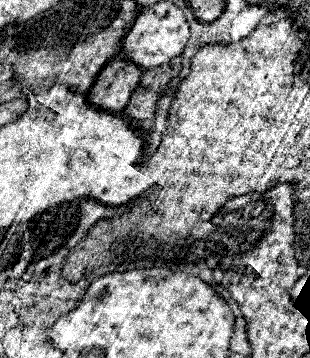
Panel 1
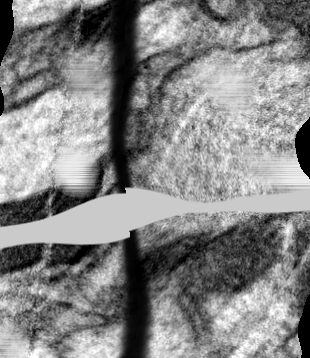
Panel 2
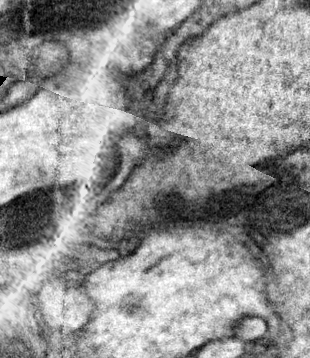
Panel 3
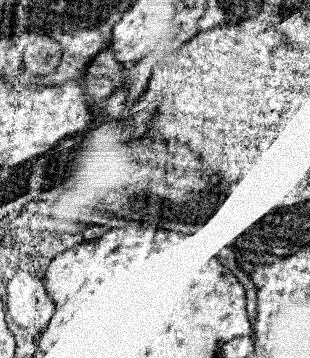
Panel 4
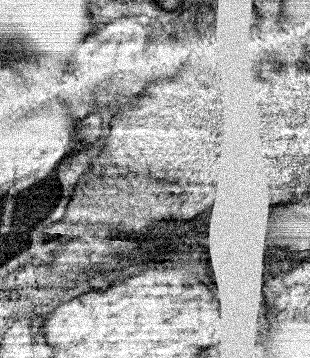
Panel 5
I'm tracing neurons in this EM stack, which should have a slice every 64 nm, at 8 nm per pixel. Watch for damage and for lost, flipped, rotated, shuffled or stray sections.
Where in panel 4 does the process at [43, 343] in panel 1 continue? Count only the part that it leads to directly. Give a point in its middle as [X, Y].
[30, 303]

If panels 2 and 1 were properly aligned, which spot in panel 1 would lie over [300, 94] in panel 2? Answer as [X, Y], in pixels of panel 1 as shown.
[288, 95]

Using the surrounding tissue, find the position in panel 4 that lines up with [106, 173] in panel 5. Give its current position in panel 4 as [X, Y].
[148, 136]

